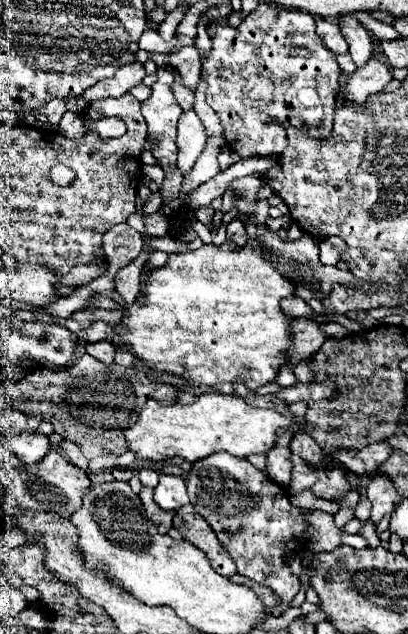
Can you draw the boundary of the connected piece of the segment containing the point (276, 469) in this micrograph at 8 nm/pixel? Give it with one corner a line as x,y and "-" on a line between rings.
284,432
280,434
276,448
270,450
268,454
268,476
272,476
272,480
276,480
276,484
280,484
284,490
290,484
290,450
288,450
288,442
292,440
292,436
284,436

